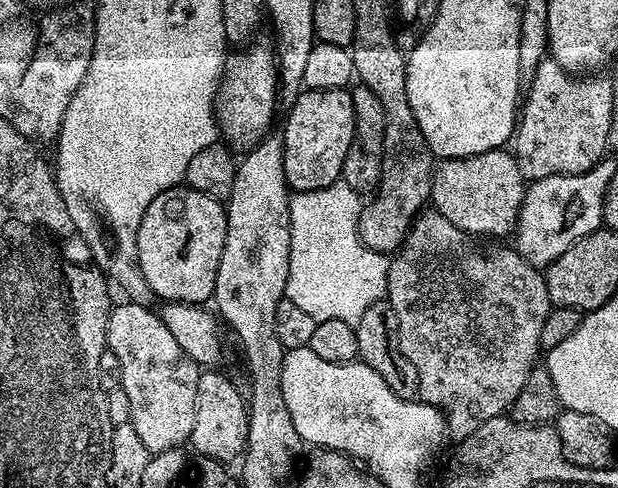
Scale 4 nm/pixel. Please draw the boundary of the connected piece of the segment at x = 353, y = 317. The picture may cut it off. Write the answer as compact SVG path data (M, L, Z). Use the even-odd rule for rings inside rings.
M343 179L326 188L295 192L290 198L289 211L289 273L285 298L307 312L317 322L341 319L355 326L372 303L383 300L387 289L389 258L372 251L359 239L359 215L364 208L361 194Z

